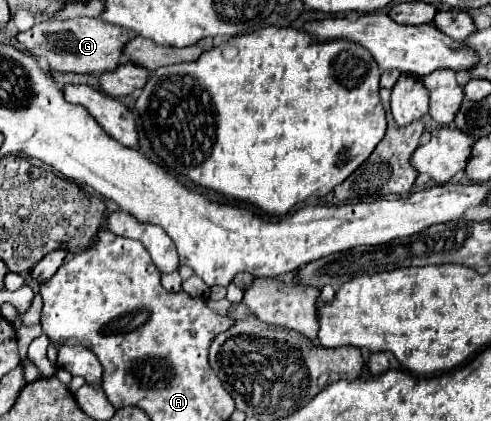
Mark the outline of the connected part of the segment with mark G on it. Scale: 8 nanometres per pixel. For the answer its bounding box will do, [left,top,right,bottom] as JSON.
[16,17,136,75]

